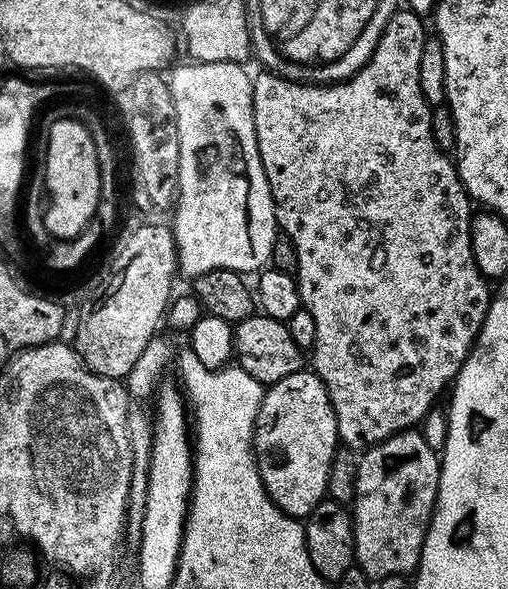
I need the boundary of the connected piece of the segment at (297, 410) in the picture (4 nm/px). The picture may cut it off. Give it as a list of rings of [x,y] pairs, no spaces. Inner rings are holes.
[[[302,367],[295,375],[287,375],[287,379],[279,379],[279,383],[266,388],[265,398],[261,401],[259,415],[253,428],[253,452],[267,495],[287,516],[304,519],[317,504],[326,500],[331,459],[338,448],[335,411],[331,407],[327,387],[318,379],[316,373]]]

